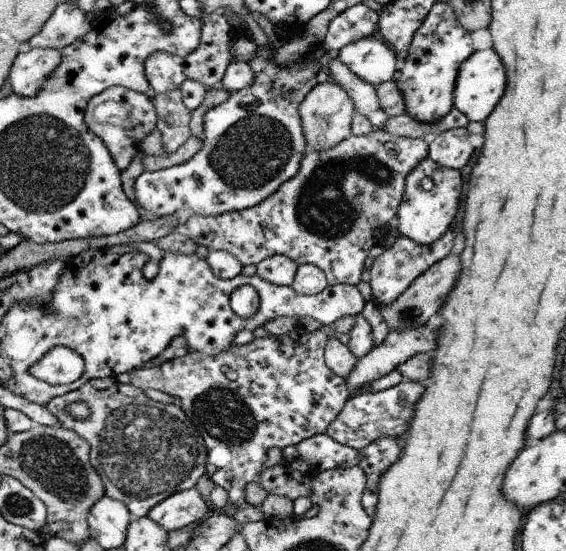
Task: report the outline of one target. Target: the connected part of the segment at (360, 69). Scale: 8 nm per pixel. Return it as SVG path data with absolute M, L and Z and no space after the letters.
M379 35L367 36L357 42L351 42L339 49L339 60L349 67L361 80L379 86L381 83L393 81L393 74L399 69L396 65L396 52Z

